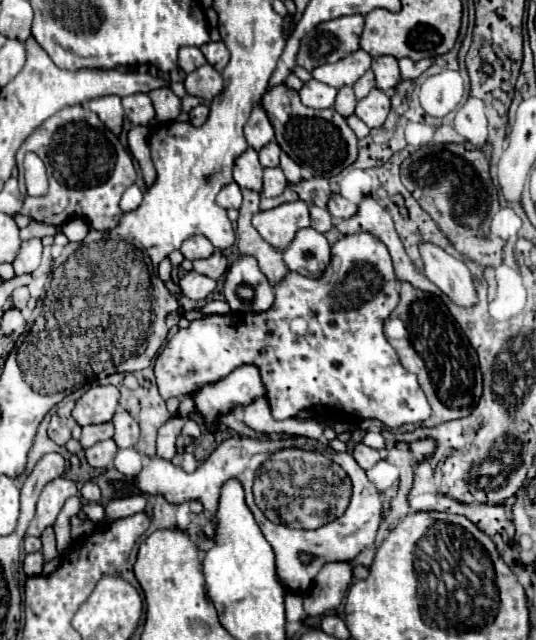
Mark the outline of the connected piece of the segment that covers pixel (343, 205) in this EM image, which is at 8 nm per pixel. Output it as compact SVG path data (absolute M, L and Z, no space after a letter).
M332 194L330 200L328 200L328 204L326 204L326 208L336 218L350 218L350 216L356 214L356 204L350 202L350 200L346 200L340 194Z

